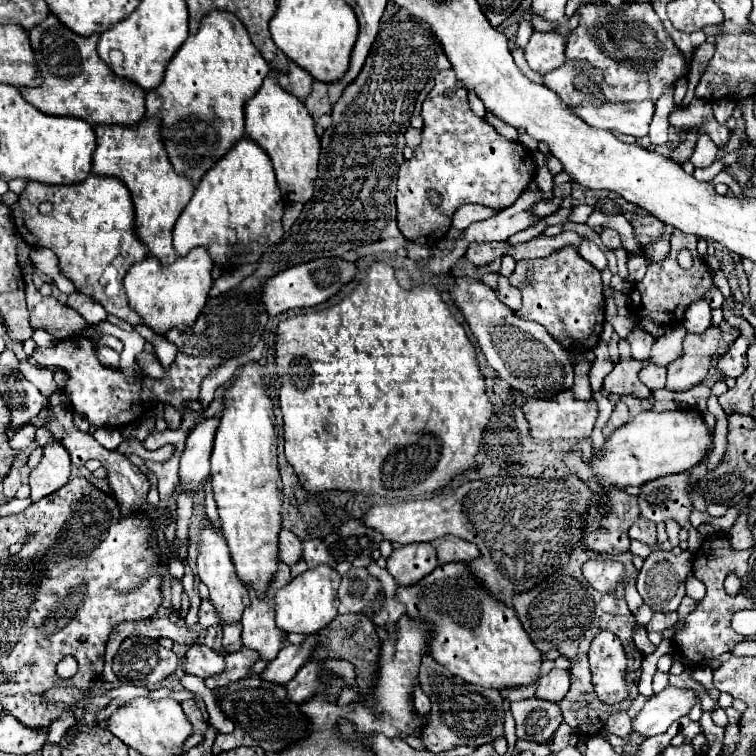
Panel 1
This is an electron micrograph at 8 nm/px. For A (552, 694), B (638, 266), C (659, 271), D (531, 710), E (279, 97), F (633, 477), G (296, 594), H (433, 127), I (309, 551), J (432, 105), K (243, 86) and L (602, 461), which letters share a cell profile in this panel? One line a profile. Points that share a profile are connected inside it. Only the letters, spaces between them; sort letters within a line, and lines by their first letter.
A
B
C
D
E
F L
G
H J
I
K

